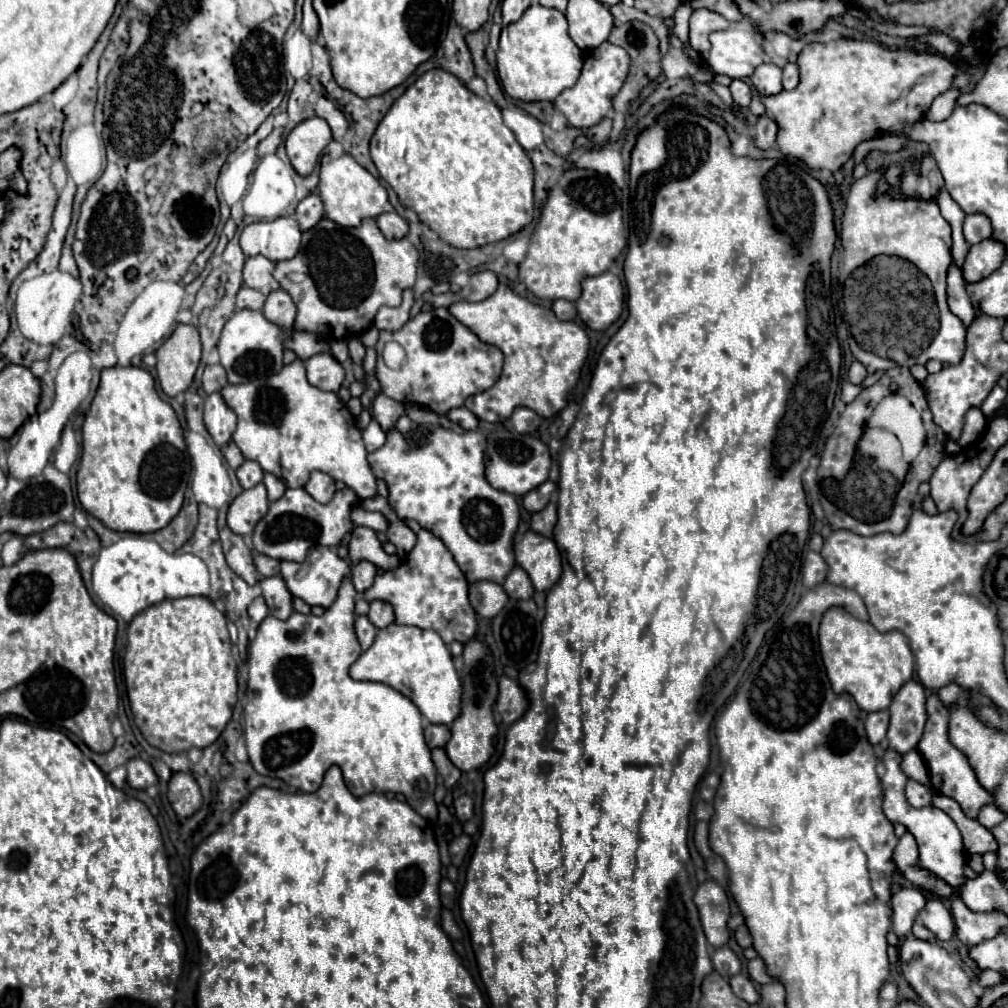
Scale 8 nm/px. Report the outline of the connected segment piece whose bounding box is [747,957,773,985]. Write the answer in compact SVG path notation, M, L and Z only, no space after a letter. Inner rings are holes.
M755 957L755 959L751 959L751 961L747 963L747 971L749 971L749 977L751 977L755 983L759 983L759 985L773 981L773 979L767 975L765 963L763 963L759 957Z

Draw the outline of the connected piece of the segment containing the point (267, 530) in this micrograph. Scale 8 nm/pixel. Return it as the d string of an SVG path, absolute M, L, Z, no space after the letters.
M345 487L339 489L333 499L325 505L317 503L307 491L303 489L287 489L285 495L269 505L267 515L257 523L253 533L253 545L257 553L263 553L273 559L285 559L285 561L297 561L301 563L305 559L305 553L309 547L325 545L325 547L337 547L341 539L353 529L351 521L351 509L359 503L359 497L353 489Z

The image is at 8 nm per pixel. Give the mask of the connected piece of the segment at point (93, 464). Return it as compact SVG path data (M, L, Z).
M109 367L101 371L101 383L81 428L82 452L77 471L77 497L87 513L119 533L153 533L163 529L181 509L191 461L181 423L169 403L157 391L149 371L141 367Z

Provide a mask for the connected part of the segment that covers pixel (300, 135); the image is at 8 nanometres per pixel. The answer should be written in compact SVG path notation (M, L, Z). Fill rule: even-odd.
M311 117L289 133L289 159L299 175L311 175L323 149L331 141L331 129L325 119Z

